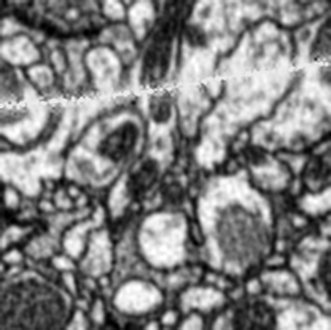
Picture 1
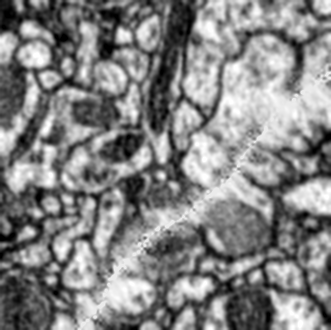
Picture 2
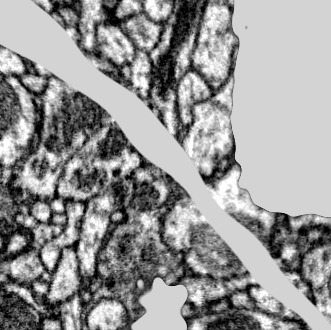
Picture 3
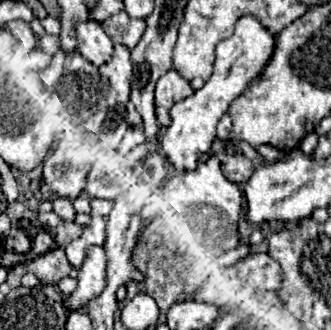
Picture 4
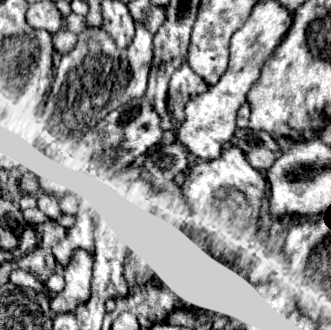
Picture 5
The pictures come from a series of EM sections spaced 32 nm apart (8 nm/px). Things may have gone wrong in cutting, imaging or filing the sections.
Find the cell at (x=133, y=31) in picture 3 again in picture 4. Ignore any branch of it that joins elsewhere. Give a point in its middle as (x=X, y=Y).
(x=121, y=29)

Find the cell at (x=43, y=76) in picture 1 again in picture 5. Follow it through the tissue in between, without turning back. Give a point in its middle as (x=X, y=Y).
(x=63, y=41)

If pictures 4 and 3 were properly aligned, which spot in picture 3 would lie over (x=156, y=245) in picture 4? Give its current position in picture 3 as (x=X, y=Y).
(x=124, y=251)

